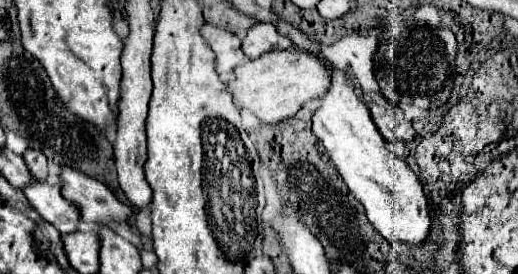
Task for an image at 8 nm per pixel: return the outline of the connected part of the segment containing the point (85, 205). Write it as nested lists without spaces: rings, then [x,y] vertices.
[[[61,167],[61,191],[65,199],[71,199],[71,203],[79,207],[81,219],[91,225],[127,221],[131,215],[131,207],[117,201],[101,181],[83,175],[73,167]]]

